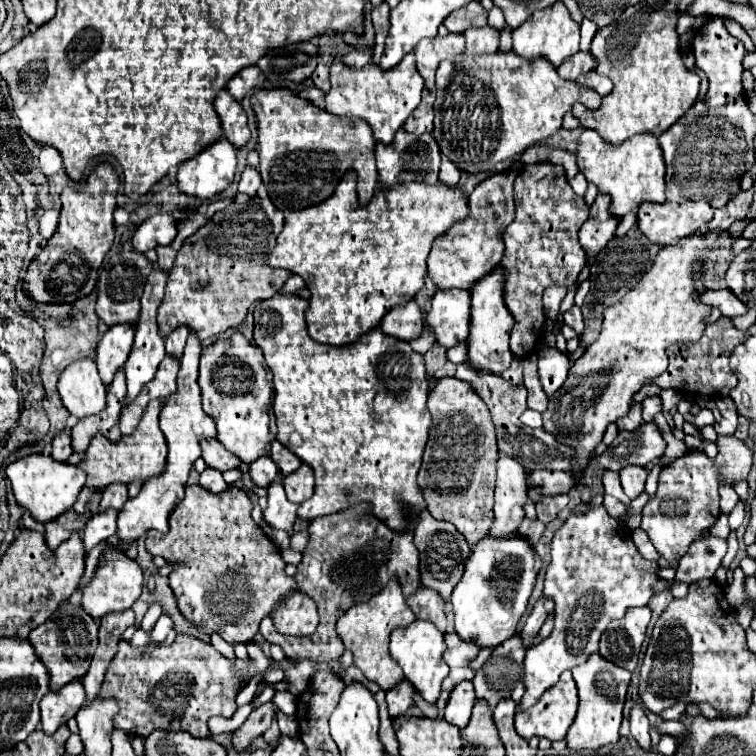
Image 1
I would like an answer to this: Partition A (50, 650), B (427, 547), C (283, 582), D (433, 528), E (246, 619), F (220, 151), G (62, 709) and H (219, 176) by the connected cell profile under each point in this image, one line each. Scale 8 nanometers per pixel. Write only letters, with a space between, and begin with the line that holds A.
A
B D
C E
F H
G

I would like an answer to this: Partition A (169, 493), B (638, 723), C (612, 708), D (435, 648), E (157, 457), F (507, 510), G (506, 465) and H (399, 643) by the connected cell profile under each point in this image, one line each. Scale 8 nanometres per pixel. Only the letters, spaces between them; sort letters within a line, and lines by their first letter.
A
B
C
D H
E
F G

